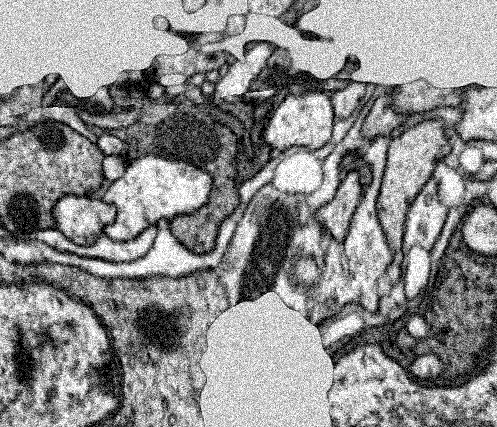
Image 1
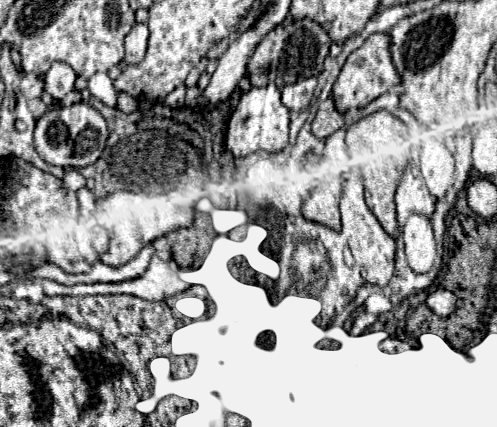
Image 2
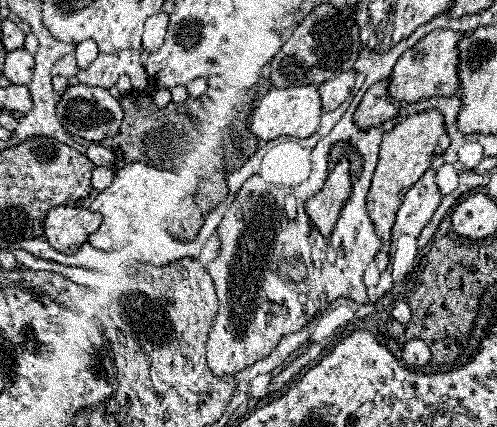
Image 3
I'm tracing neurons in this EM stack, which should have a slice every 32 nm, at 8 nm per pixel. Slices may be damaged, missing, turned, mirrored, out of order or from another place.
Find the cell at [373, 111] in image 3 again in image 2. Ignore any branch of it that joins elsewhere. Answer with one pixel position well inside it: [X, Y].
[327, 120]

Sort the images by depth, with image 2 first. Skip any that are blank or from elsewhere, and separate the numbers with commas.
2, 1, 3

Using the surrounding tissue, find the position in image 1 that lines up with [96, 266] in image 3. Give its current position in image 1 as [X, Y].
[114, 257]

